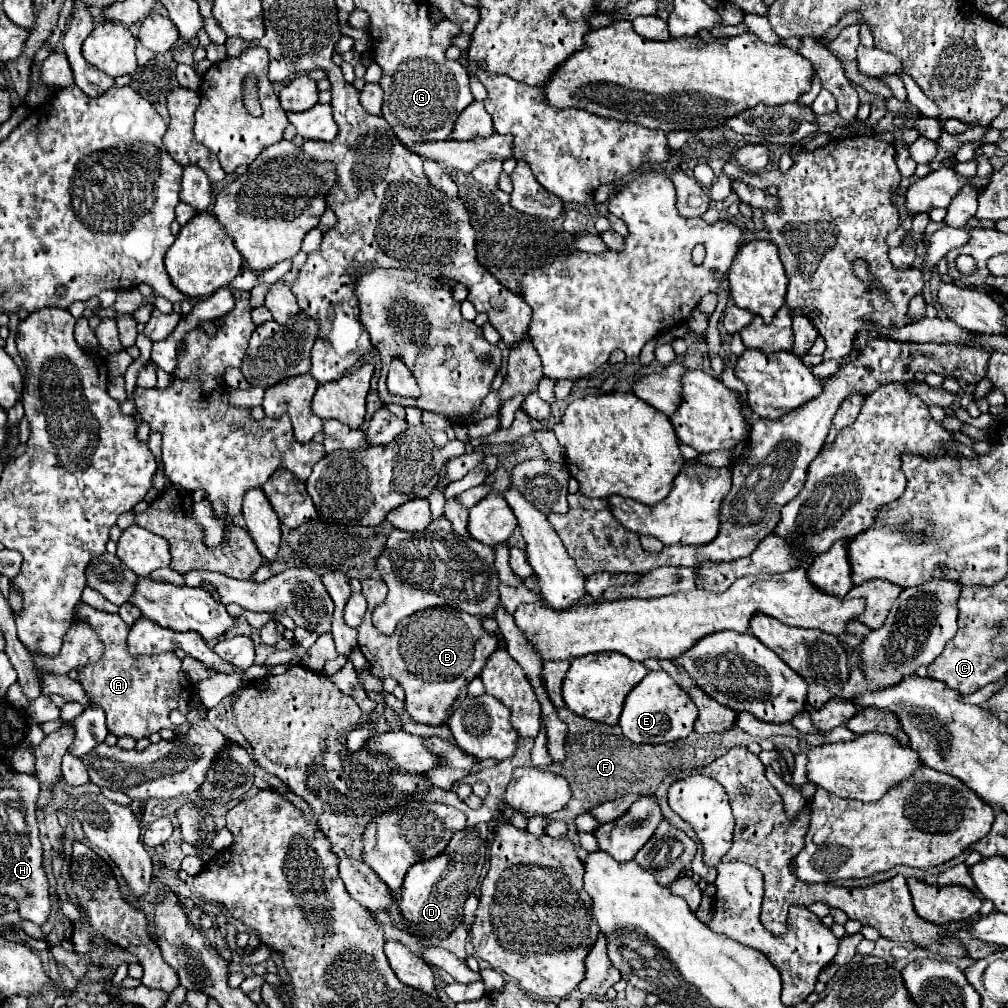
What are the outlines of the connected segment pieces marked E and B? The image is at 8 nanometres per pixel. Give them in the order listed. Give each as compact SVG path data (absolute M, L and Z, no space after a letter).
M650 672L626 698L620 728L626 738L636 744L666 744L680 738L686 738L694 730L698 718L698 708L688 698L688 694L664 672Z
M382 580L362 582L368 610L358 626L358 648L366 656L370 672L376 678L384 680L392 676L406 690L406 708L414 720L440 726L448 720L448 710L460 688L474 680L474 676L484 668L486 658L500 646L500 638L482 628L482 616L472 616L448 606L416 612L414 616L404 618L392 636L384 636L372 626L372 606L380 604L386 592L388 588Z

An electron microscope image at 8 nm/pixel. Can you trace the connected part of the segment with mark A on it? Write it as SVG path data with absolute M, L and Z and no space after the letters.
M80 604L80 618L88 620L88 624L96 630L96 634L104 642L102 658L96 664L80 668L78 672L80 672L80 684L90 702L102 706L106 712L106 728L118 738L132 736L134 740L148 738L150 734L160 732L162 728L186 734L190 728L188 722L178 728L174 728L174 724L170 722L172 710L180 710L182 714L186 714L186 706L192 696L192 684L184 676L176 654L166 652L158 656L132 658L126 646L126 636L130 628L122 622L118 614L100 612L96 608Z

